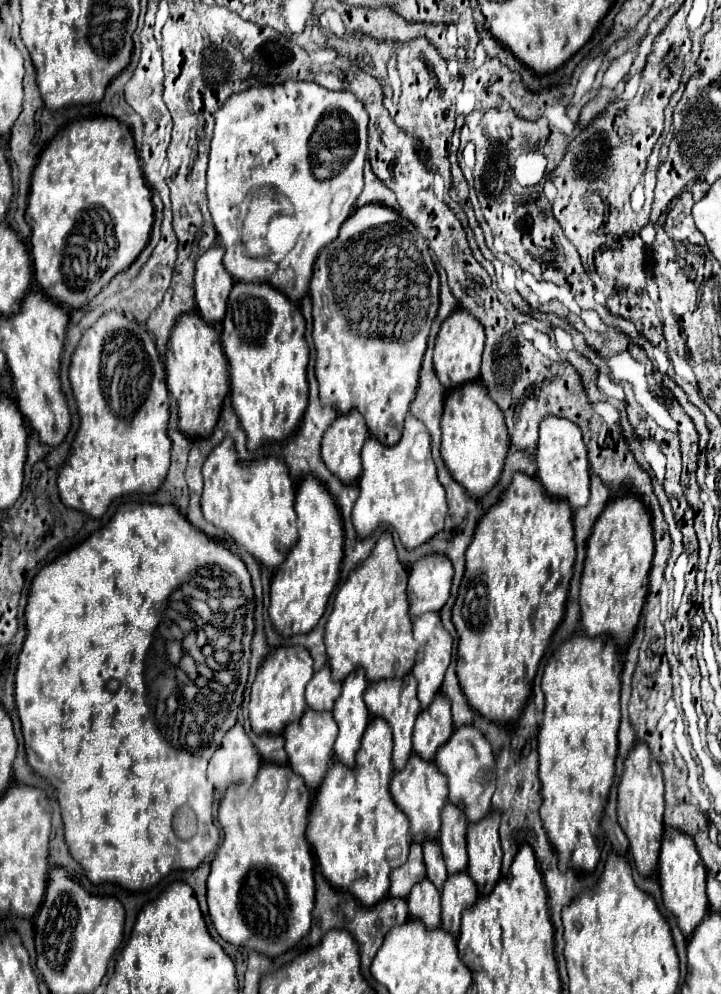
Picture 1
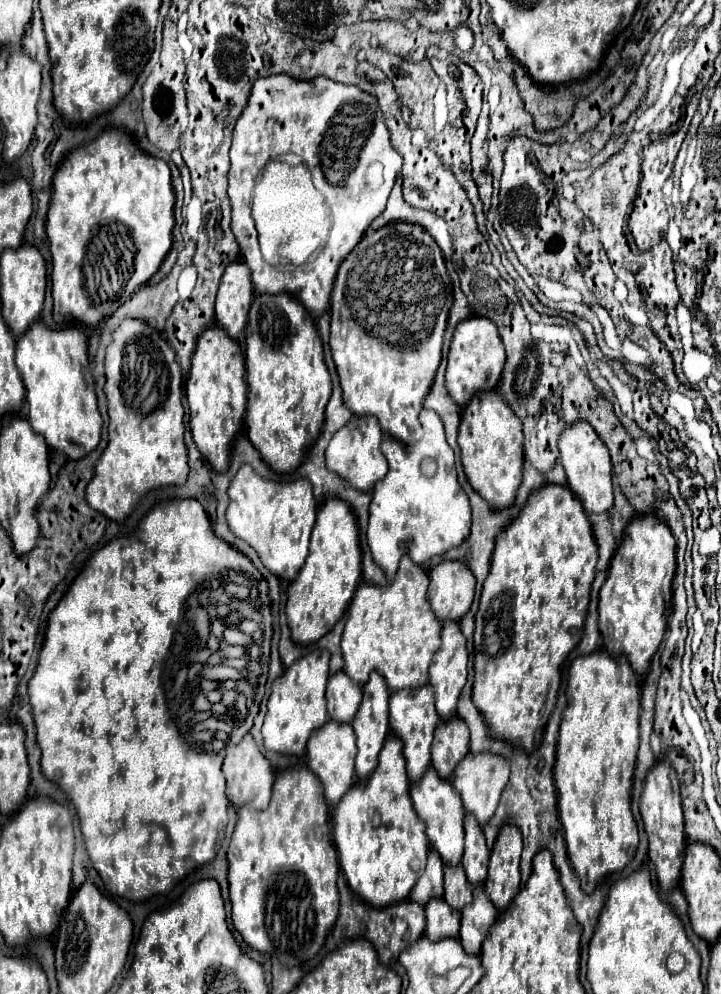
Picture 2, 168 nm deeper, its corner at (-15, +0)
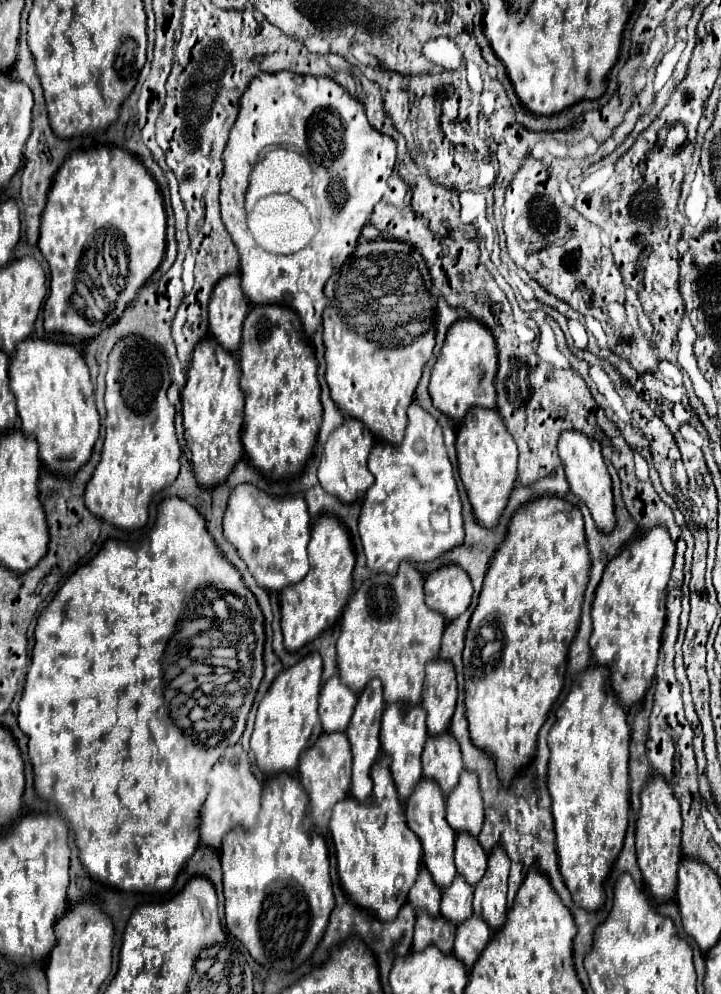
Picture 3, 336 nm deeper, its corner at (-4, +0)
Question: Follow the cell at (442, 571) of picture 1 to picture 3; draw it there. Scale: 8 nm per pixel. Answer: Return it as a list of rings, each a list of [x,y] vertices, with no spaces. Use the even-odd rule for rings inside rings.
[[[444,564],[424,582],[426,606],[440,612],[446,620],[460,616],[472,600],[472,584],[468,574],[456,564]]]

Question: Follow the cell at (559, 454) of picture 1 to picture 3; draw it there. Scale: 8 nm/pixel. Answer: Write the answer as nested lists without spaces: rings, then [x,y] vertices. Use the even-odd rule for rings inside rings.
[[[562,432],[560,440],[558,440],[558,452],[560,452],[560,460],[564,464],[564,472],[566,472],[570,492],[574,496],[578,496],[588,506],[596,526],[602,528],[604,532],[610,532],[614,528],[612,480],[610,480],[606,462],[602,458],[600,444],[594,438],[582,434],[582,432]]]

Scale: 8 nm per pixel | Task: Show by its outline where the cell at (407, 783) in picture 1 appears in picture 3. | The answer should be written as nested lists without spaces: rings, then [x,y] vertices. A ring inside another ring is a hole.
[[[422,778],[414,792],[406,800],[406,822],[410,830],[420,838],[422,842],[422,856],[424,864],[428,864],[428,872],[432,872],[432,878],[440,888],[448,888],[452,884],[452,878],[456,876],[454,866],[454,840],[456,832],[446,822],[446,806],[444,806],[444,794],[440,792],[440,786],[434,780]]]

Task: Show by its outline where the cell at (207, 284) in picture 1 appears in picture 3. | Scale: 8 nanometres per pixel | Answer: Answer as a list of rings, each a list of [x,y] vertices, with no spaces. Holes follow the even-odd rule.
[[[240,274],[220,278],[212,290],[208,318],[210,334],[226,348],[234,350],[240,344],[244,316],[248,314],[248,298],[240,288]]]

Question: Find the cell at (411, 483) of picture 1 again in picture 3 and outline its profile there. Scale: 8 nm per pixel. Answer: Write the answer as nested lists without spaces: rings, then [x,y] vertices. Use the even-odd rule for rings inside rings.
[[[418,404],[408,408],[408,428],[400,444],[380,442],[372,448],[368,470],[376,482],[368,488],[360,510],[360,538],[366,566],[394,576],[400,560],[430,562],[464,540],[462,504],[448,460],[442,428]]]

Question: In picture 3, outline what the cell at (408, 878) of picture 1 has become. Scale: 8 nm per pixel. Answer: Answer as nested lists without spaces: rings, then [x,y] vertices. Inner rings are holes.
[[[424,864],[420,866],[416,884],[410,888],[408,902],[414,908],[424,908],[426,912],[432,912],[432,916],[436,916],[436,912],[440,912],[440,888],[434,884],[434,880]]]

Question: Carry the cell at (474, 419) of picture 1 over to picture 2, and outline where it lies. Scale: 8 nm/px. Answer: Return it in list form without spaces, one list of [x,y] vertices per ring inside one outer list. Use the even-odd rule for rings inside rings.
[[[481,392],[477,394],[465,408],[463,408],[463,424],[459,426],[459,448],[461,448],[461,462],[467,474],[469,484],[477,490],[477,494],[495,510],[495,508],[509,508],[515,502],[519,484],[521,484],[521,470],[523,470],[523,430],[521,420],[511,412],[503,396],[497,392]]]

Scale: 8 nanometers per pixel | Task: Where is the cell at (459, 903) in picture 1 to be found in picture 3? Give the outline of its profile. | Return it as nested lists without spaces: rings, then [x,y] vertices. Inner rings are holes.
[[[472,914],[468,920],[458,924],[458,928],[456,928],[454,956],[464,960],[466,968],[472,968],[472,964],[484,950],[484,944],[488,944],[490,936],[492,936],[490,926],[482,918]]]

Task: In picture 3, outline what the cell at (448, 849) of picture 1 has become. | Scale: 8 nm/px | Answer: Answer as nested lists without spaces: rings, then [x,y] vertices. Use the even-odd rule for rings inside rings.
[[[460,832],[456,838],[456,868],[470,886],[476,886],[486,872],[486,852],[468,832]]]

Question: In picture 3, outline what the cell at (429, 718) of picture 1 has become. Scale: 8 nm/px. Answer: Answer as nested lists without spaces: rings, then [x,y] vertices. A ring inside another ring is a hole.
[[[450,732],[440,736],[428,736],[422,752],[424,776],[438,782],[442,792],[448,796],[458,784],[458,776],[464,770],[462,754],[456,738]]]

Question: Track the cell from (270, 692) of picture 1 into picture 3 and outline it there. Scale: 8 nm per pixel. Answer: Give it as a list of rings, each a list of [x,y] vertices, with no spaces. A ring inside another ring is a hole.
[[[310,652],[304,660],[294,664],[292,668],[280,672],[266,692],[264,700],[256,712],[254,734],[250,740],[250,748],[256,756],[256,764],[264,772],[294,772],[300,752],[314,744],[316,736],[322,732],[320,716],[318,716],[318,694],[322,676],[322,658],[318,652]]]

